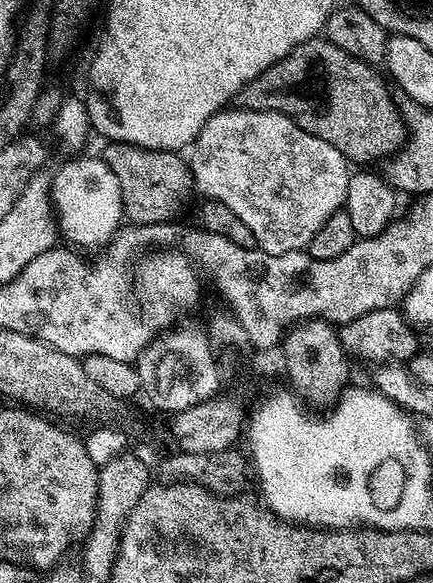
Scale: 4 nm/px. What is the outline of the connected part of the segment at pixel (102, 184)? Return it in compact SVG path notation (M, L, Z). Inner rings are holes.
M102 157L75 159L56 173L55 183L52 182L50 188L53 211L57 216L57 227L62 238L64 235L68 239L68 244L79 249L106 248L115 238L125 219L121 189L107 162Z

